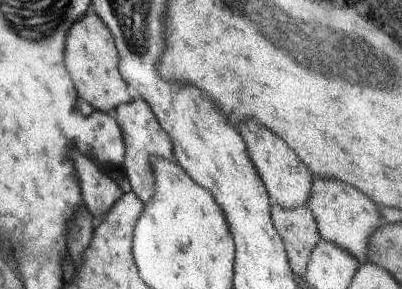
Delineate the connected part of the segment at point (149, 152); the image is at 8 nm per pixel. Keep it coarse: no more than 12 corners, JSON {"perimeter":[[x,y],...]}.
{"perimeter":[[141,98],[113,115],[124,137],[121,168],[146,206],[152,159],[174,160],[173,144]]}

